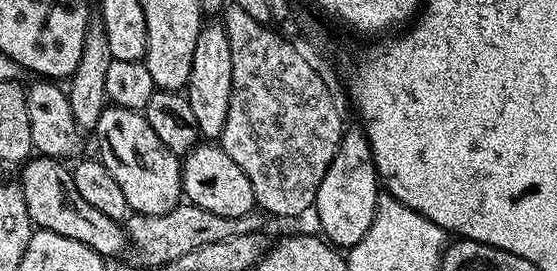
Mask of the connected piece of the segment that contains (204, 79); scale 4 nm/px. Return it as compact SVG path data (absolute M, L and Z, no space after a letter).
M209 20L202 25L199 40L195 40L189 84L183 93L191 104L202 139L220 139L223 124L227 124L227 108L231 108L231 40L227 40L224 21Z

